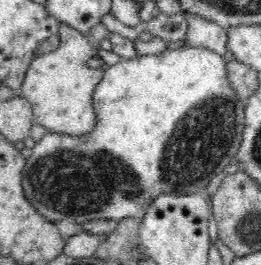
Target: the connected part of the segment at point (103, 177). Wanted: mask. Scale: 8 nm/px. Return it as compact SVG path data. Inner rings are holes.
M171 46L164 52L154 55L142 55L132 59L121 59L120 62L109 66L105 71L100 82L92 90L92 110L96 115L95 129L88 134L79 137L71 137L64 133L46 131L37 142L32 151L27 152L27 158L23 169L20 171L20 186L24 196L41 216L45 217L50 223L60 222L68 218L77 223L93 221L93 219L113 219L122 220L124 217L143 218L146 208L151 201L157 200L159 196L170 195L191 195L203 193L209 182L225 170L235 157L235 149L239 149L239 141L243 139L243 117L244 101L237 98L233 88L227 79L225 60L218 53L213 53L202 47L172 48Z

